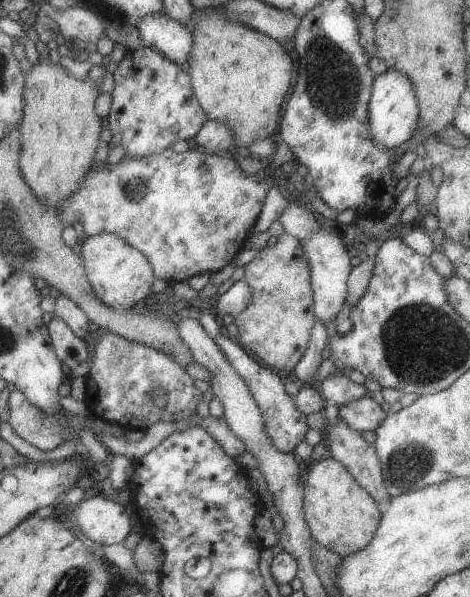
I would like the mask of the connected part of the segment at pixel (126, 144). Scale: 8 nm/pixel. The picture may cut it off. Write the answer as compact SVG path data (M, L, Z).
M143 46L137 50L125 50L123 60L113 72L113 82L115 82L115 88L111 92L111 112L107 116L107 130L113 134L109 146L117 146L117 144L123 146L127 156L131 158L143 158L155 152L163 152L177 138L191 142L199 132L201 124L205 122L207 114L193 94L189 72L183 72L177 62L167 60L161 52L149 46Z

